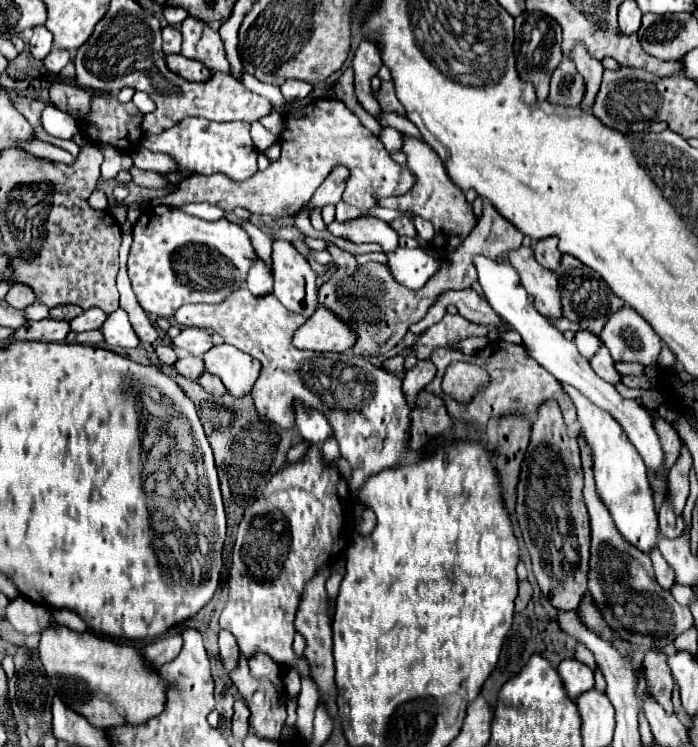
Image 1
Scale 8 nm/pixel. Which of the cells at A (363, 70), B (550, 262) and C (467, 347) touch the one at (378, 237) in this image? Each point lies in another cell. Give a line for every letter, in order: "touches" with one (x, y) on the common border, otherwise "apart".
A: apart
B: apart
C: apart

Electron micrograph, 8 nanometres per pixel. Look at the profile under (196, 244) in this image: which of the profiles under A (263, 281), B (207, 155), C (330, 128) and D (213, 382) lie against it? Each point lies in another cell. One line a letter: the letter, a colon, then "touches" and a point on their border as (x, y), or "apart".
A: touches (249, 270)
B: apart
C: touches (165, 204)
D: apart

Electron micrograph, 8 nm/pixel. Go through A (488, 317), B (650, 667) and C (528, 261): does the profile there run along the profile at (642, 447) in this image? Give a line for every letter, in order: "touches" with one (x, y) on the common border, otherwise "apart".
A: touches (496, 312)
B: apart
C: touches (524, 287)

